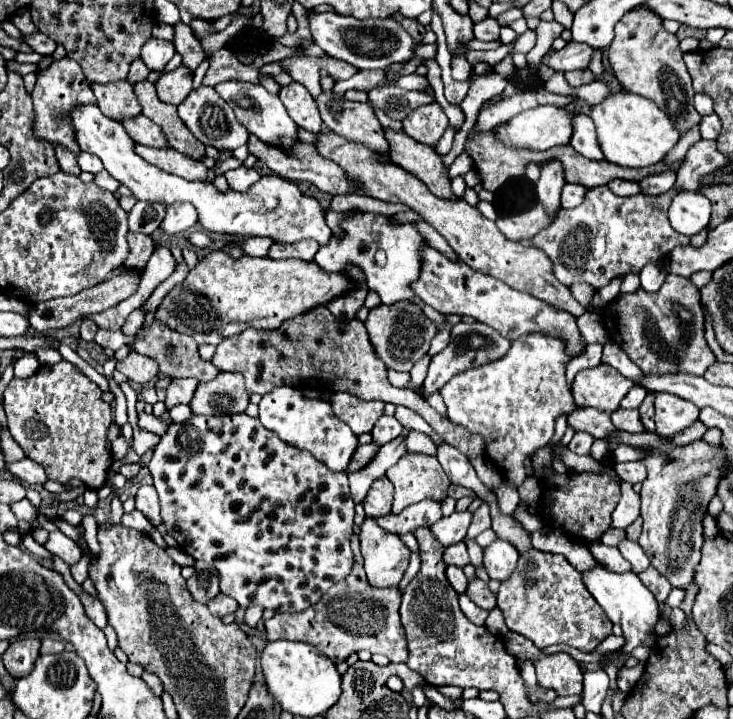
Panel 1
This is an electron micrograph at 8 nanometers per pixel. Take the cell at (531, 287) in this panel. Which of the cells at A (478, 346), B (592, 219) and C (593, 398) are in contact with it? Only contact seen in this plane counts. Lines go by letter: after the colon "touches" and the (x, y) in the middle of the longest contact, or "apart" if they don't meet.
A: apart
B: touches (552, 265)
C: apart

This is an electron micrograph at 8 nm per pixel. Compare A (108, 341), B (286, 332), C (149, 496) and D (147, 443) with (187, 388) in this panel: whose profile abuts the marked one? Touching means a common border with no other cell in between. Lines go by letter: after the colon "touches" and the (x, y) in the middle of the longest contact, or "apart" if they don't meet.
A: apart
B: apart
C: apart
D: apart

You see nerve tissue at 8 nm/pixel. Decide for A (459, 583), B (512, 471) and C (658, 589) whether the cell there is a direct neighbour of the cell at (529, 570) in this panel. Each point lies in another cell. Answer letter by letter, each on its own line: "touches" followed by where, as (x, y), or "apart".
A: apart
B: apart
C: apart

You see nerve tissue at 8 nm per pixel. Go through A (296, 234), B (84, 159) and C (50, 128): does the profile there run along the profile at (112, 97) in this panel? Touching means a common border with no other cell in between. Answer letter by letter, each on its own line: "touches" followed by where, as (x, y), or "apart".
A: touches (105, 115)
B: apart
C: touches (93, 93)

